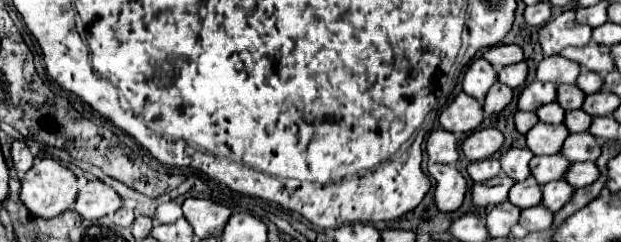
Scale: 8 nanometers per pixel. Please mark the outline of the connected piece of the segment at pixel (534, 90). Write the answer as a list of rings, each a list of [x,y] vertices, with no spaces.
[[[534,81],[520,91],[516,109],[518,111],[536,111],[540,105],[546,105],[554,99],[556,99],[556,85]]]

